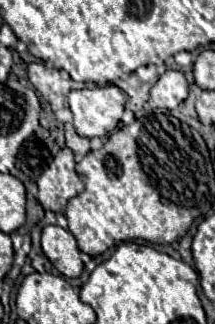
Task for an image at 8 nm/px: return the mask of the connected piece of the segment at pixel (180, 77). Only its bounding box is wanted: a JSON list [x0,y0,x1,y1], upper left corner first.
[151,70,189,110]

